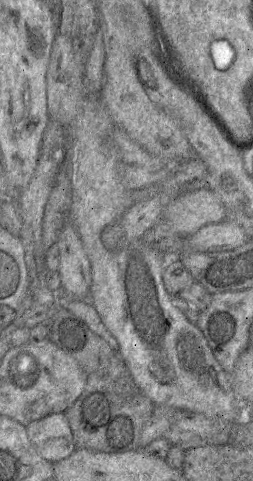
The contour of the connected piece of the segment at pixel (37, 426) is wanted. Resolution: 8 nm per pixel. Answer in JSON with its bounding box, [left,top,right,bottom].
[26,413,77,463]

